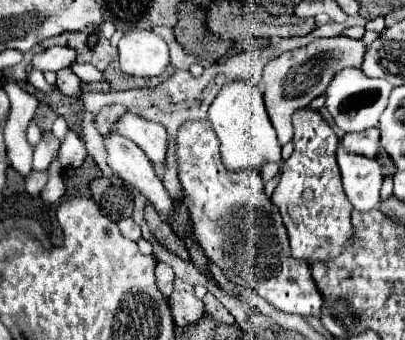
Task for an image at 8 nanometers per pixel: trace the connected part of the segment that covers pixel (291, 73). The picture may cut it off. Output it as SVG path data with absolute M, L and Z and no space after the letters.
M334 36L334 38L318 38L312 44L286 52L266 64L264 74L262 74L264 104L278 132L280 144L286 144L292 140L290 116L298 108L308 106L314 98L324 94L326 84L330 84L332 76L336 76L342 68L350 68L350 66L360 68L364 54L366 54L366 44L362 40L356 40L350 36Z

